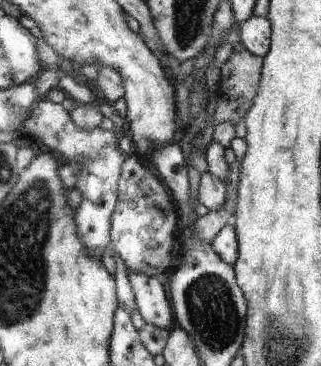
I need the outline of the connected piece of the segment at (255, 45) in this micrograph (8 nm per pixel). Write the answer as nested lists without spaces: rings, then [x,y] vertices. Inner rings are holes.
[[[250,16],[240,24],[242,47],[257,57],[264,58],[272,48],[273,27],[267,17]]]

